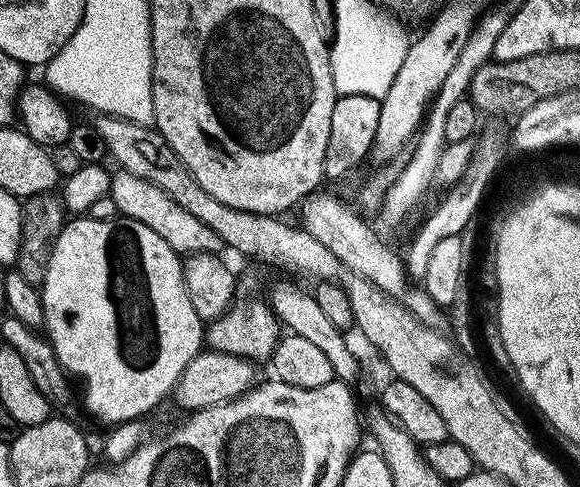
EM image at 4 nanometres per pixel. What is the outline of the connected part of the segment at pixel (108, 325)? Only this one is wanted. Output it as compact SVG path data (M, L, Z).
M78 215L67 220L62 228L60 239L56 239L56 247L52 251L52 259L48 263L48 271L44 283L40 286L42 306L44 307L44 333L51 347L56 351L58 361L67 374L79 377L86 384L86 409L98 421L103 421L106 427L121 425L123 421L136 421L145 418L145 413L150 413L162 400L169 398L174 392L174 385L180 379L184 367L192 363L196 354L204 349L204 322L196 315L192 308L192 299L188 299L188 291L184 287L182 274L182 261L179 254L174 252L152 227L144 227L131 217L121 215L111 221L92 219L88 215Z

